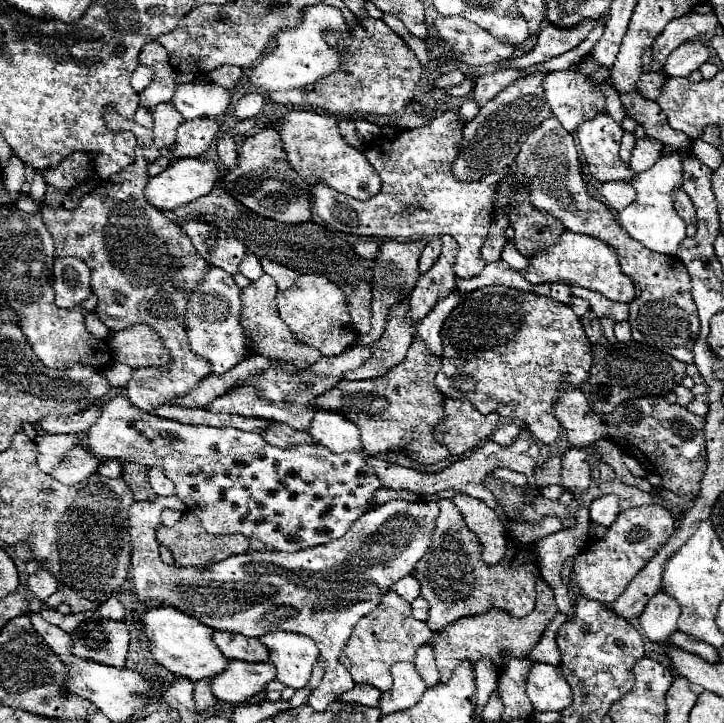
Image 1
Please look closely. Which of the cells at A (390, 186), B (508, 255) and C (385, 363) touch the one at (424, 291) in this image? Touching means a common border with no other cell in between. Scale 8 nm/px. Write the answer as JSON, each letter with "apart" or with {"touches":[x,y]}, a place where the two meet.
{"A":{"touches":[458,250]},"B":"apart","C":{"touches":[405,314]}}

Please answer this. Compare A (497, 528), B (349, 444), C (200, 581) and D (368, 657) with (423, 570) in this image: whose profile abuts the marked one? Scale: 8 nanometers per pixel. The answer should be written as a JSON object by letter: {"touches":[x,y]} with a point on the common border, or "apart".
{"A":{"touches":[477,539]},"B":"apart","C":{"touches":[431,537]},"D":{"touches":[429,628]}}

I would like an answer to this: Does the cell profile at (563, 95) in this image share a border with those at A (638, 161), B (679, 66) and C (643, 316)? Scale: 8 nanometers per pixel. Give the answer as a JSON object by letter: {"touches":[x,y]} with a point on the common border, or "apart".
{"A":"apart","B":"apart","C":{"touches":[561,124]}}

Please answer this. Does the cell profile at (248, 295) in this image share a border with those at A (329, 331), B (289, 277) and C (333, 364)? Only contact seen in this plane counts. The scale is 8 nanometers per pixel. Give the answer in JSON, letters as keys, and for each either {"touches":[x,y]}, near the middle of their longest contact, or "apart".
{"A":{"touches":[291,330]},"B":{"touches":[273,280]},"C":{"touches":[310,364]}}

